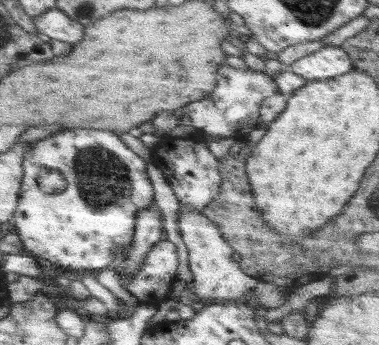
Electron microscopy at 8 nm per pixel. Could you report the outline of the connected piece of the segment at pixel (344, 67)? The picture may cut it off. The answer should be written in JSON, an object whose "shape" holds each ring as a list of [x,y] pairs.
{"shape":[[[325,45],[312,55],[301,57],[290,65],[291,71],[309,82],[345,75],[354,69],[351,59],[339,46]]]}

